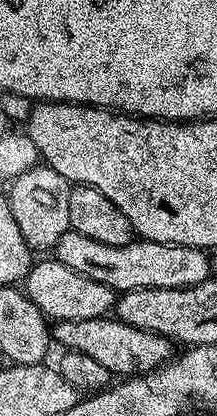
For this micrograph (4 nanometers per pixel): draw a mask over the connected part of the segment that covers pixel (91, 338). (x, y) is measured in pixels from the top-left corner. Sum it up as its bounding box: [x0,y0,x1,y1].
[51,316,175,378]

